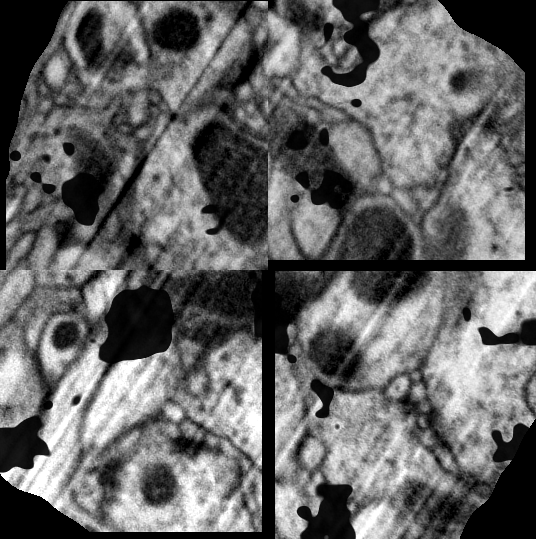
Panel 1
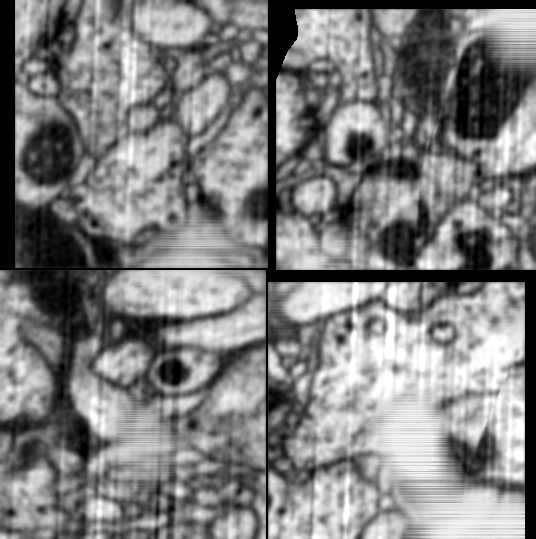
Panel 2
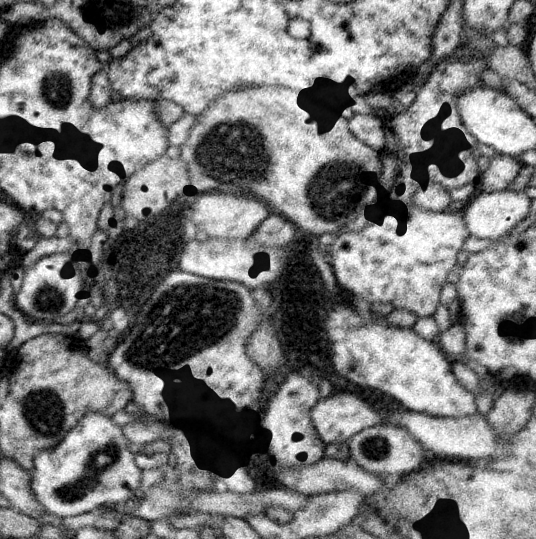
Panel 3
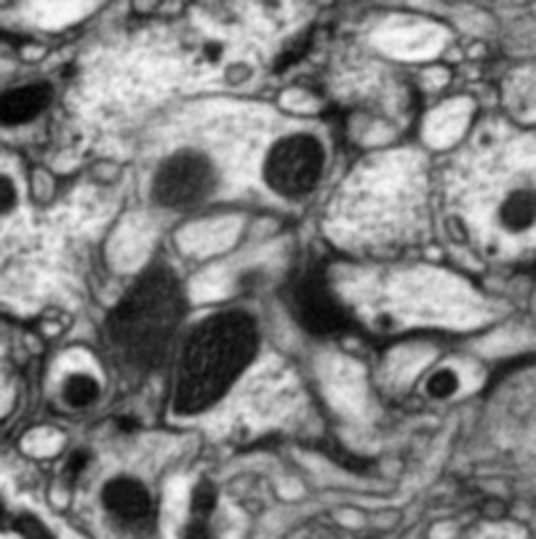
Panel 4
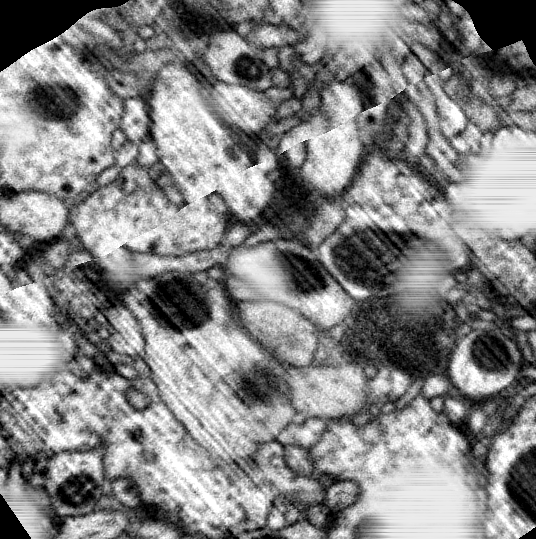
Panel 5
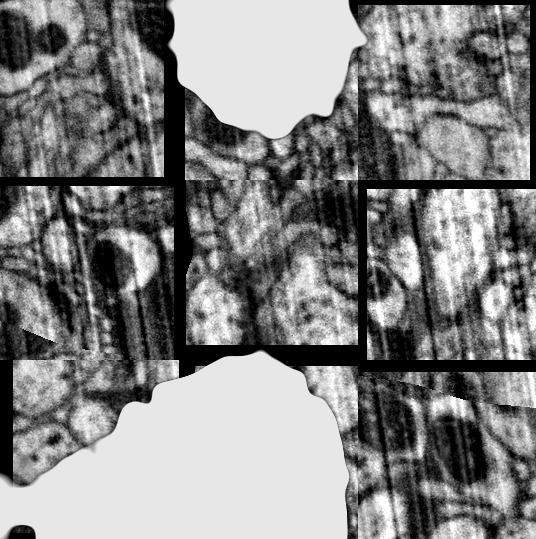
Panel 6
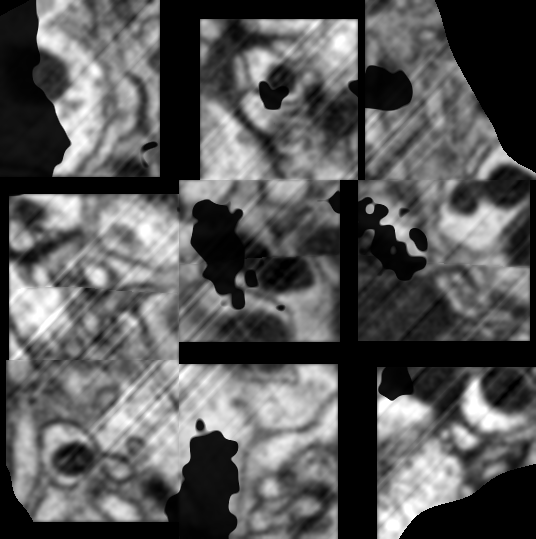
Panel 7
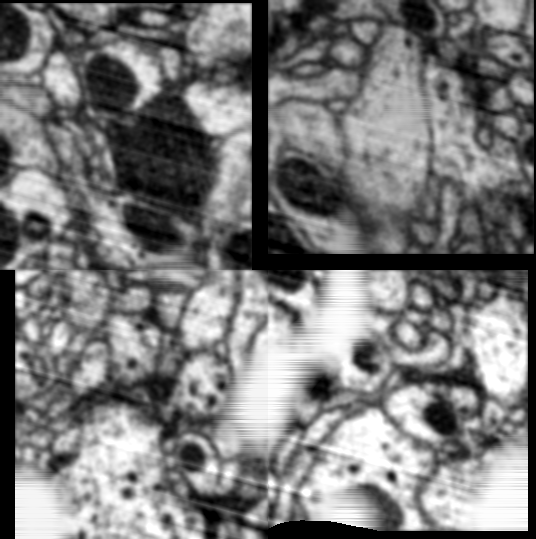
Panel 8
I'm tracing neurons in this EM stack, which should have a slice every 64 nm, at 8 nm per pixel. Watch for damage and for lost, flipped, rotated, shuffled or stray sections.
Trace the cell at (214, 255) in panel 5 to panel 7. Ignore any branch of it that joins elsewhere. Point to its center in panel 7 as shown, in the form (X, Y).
(126, 273)

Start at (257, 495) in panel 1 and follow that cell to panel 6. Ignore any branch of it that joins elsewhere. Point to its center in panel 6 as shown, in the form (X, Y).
(100, 430)

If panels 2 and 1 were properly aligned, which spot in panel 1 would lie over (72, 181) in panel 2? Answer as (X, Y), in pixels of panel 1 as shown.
(303, 356)

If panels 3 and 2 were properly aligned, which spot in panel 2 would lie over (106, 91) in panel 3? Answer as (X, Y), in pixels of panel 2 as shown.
(298, 474)

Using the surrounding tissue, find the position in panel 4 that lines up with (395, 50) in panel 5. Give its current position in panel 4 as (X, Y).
(374, 514)

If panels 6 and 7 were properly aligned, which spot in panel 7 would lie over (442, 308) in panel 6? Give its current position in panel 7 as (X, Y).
(212, 87)

